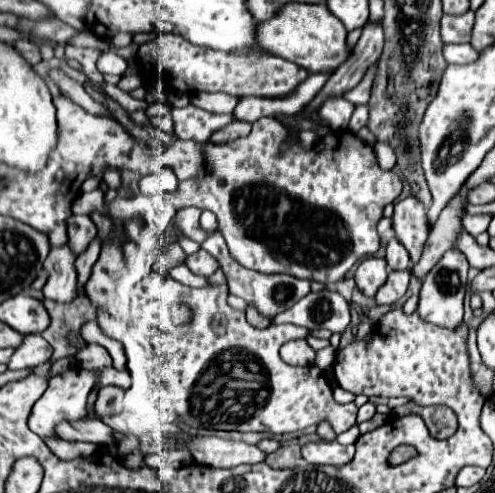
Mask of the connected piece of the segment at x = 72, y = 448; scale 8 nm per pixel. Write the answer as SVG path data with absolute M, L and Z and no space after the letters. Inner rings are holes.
M52 439L52 441L46 441L46 445L50 447L54 455L58 455L64 461L78 459L78 457L90 457L96 451L94 443L74 443L74 441L64 441L64 439Z

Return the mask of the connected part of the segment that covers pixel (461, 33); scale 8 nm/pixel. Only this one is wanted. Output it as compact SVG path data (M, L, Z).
M468 9L460 17L444 15L440 21L440 33L444 43L468 43L474 25L474 11Z

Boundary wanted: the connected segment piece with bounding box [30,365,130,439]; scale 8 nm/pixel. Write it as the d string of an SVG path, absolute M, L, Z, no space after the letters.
M72 365L66 373L60 373L60 375L50 379L50 385L48 385L46 393L32 407L30 429L36 435L40 435L42 439L58 437L56 435L56 425L58 423L78 421L78 419L88 417L88 395L92 393L92 389L102 389L106 385L128 387L128 381L130 381L130 375L126 371L116 371L112 365L104 367L104 369L98 369L98 371L88 371L88 369L82 369L80 365Z

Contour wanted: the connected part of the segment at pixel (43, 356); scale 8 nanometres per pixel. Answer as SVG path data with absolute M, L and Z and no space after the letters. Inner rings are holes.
M26 335L8 361L8 369L32 369L52 357L50 343L40 335Z

